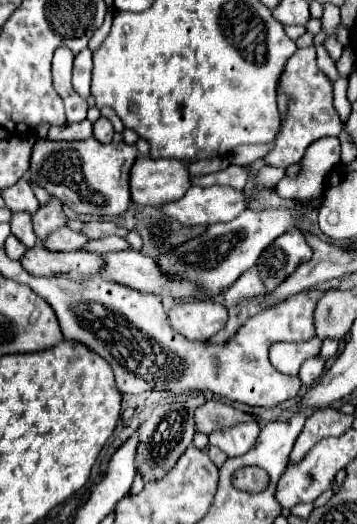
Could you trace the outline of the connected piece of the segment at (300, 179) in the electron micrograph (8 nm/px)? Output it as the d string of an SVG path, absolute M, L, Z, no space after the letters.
M324 137L320 141L314 141L304 157L298 161L300 171L296 177L284 175L280 183L276 185L276 193L292 199L292 201L304 201L318 197L324 189L324 181L328 173L340 163L340 141L338 137Z

